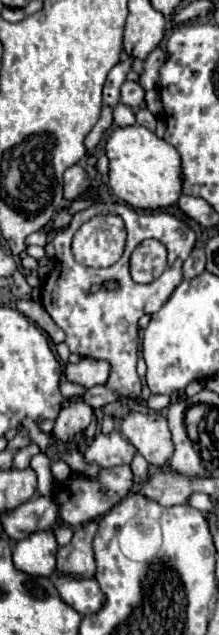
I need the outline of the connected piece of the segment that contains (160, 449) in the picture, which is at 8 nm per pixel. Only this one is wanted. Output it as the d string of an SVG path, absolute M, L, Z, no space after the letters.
M129 412L123 420L123 434L139 450L139 454L155 468L167 468L175 444L171 442L171 430L167 418L149 412Z

